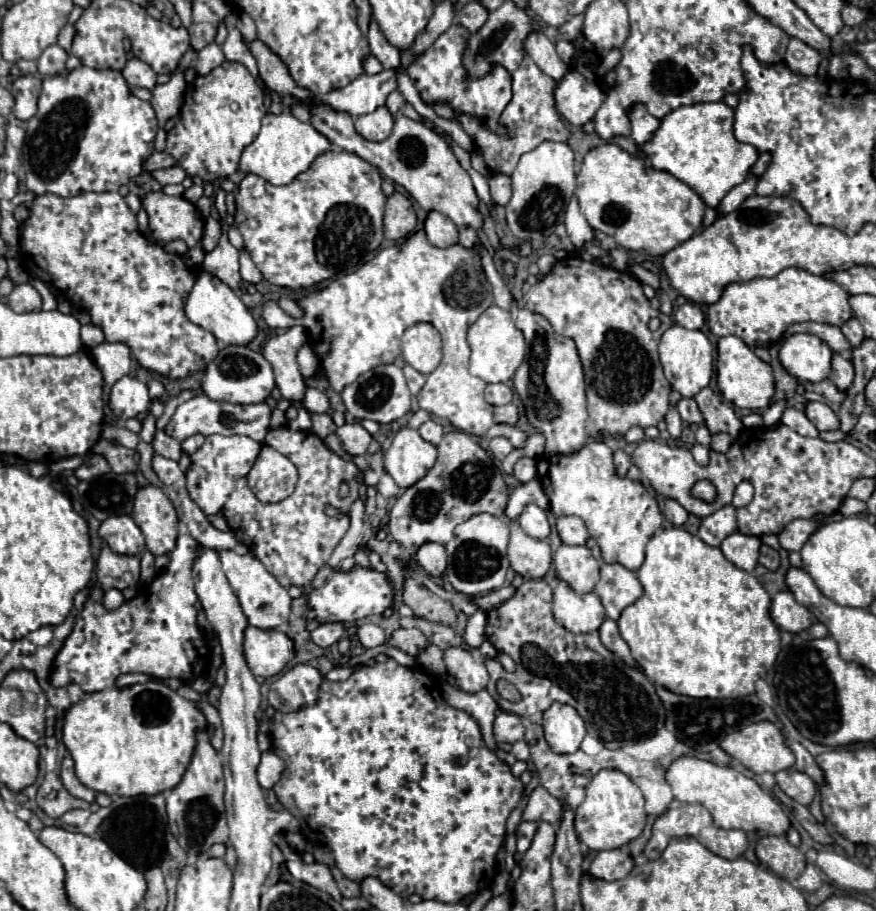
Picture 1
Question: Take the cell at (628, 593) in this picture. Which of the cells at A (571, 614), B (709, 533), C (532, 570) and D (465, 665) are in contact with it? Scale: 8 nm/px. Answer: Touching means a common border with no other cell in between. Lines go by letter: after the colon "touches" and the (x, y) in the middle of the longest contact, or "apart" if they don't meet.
A: touches (601, 602)
B: apart
C: apart
D: apart

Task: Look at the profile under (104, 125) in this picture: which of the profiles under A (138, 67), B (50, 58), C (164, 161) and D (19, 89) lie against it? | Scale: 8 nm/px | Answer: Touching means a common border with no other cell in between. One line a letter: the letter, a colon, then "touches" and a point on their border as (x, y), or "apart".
A: touches (124, 78)
B: touches (54, 75)
C: touches (145, 160)
D: touches (38, 100)

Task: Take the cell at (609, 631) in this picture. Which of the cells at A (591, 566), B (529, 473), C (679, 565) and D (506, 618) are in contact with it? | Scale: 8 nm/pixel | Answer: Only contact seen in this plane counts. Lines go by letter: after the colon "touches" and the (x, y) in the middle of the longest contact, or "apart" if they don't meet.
A: apart
B: apart
C: touches (626, 643)
D: touches (624, 661)

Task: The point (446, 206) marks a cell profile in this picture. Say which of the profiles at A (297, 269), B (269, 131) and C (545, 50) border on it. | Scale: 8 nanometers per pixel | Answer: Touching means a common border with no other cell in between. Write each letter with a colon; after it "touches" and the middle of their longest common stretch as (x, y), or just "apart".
A: touches (360, 157)
B: touches (321, 133)
C: apart

